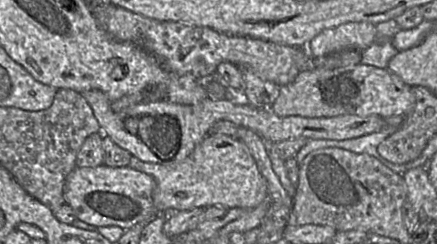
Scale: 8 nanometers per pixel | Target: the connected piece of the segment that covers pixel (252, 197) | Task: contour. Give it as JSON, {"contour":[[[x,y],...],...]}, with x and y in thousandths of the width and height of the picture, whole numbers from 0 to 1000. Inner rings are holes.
{"contour":[[[476,553],[462,570],[419,660],[405,672],[327,664],[300,643],[295,689],[343,717],[355,742],[350,836],[359,873],[430,865],[442,852],[510,844],[579,852],[613,811],[611,754],[563,594],[542,566],[519,553]]]}

